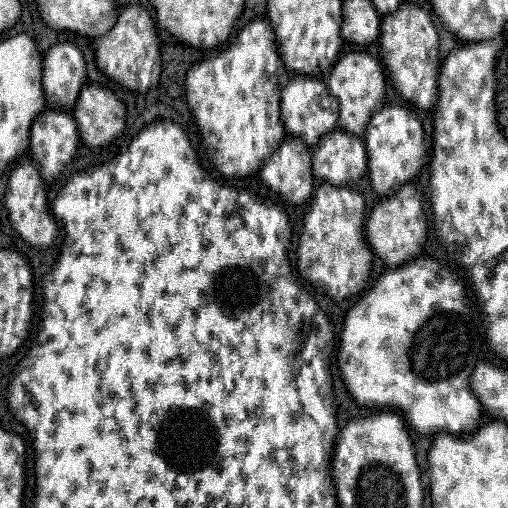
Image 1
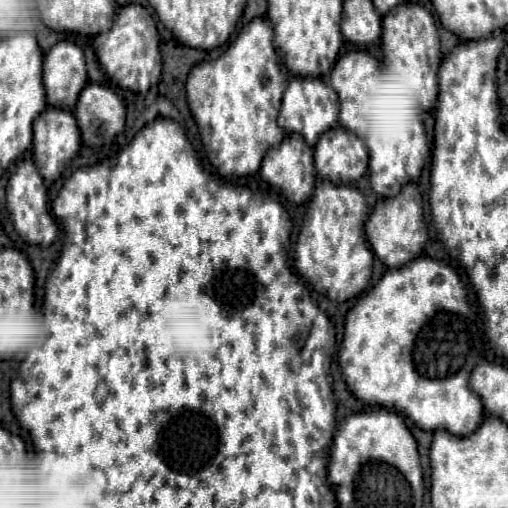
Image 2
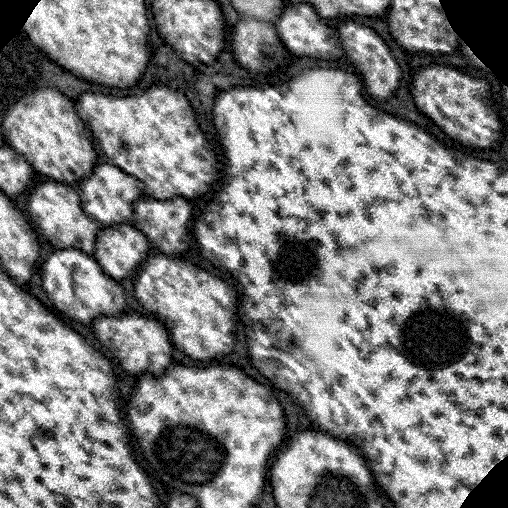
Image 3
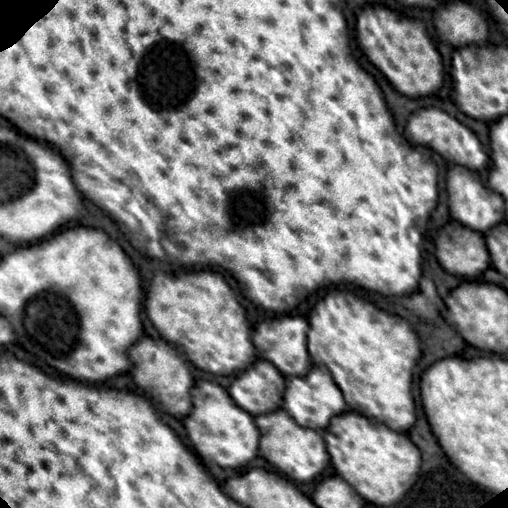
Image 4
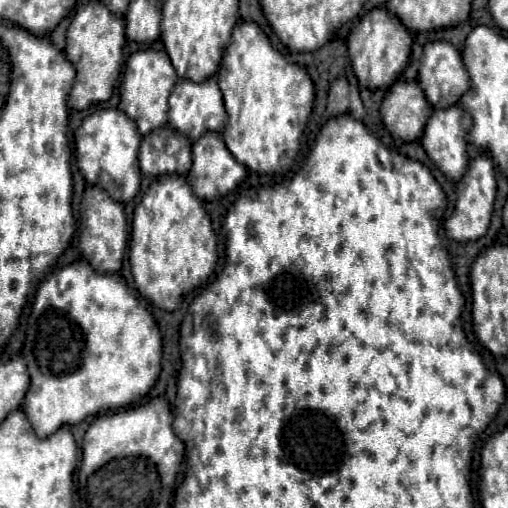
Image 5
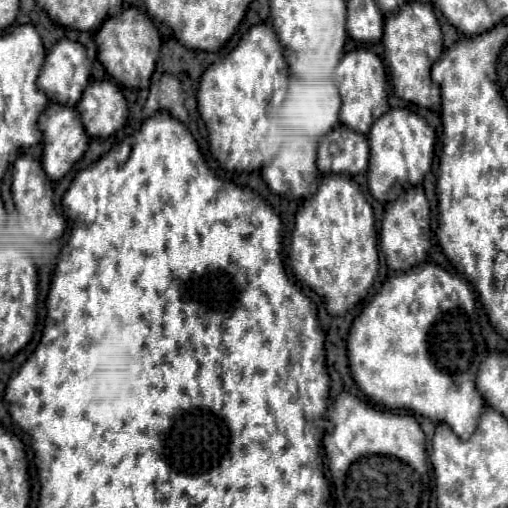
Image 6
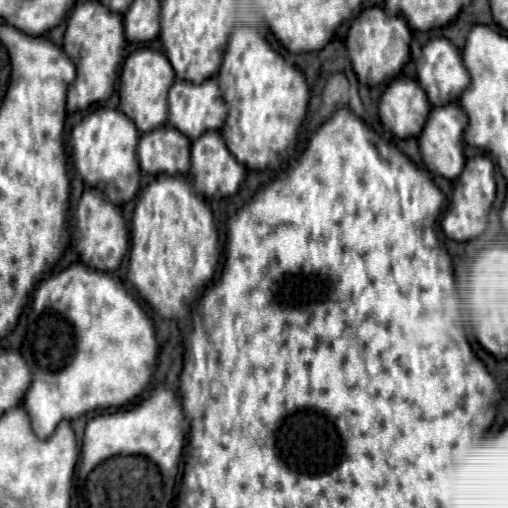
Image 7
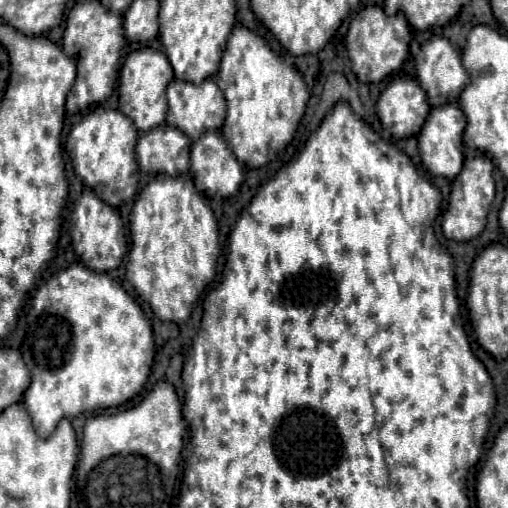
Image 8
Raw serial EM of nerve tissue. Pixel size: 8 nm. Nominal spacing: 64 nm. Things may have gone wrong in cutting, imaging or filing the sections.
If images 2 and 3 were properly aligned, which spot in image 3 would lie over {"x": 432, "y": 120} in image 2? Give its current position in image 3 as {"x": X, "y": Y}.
{"x": 34, "y": 292}

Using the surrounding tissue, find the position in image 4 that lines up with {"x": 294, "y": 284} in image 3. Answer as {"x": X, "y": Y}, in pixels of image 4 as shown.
{"x": 223, "y": 214}

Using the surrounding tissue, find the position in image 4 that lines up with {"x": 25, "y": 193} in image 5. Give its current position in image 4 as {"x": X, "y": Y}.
{"x": 130, "y": 457}

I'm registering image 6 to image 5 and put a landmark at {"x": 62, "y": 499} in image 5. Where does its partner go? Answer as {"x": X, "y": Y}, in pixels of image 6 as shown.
{"x": 445, "y": 499}

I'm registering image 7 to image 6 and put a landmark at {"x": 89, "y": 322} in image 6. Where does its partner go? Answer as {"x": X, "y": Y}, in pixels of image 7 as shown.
{"x": 418, "y": 322}

